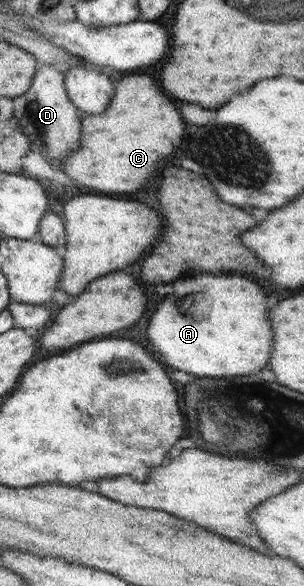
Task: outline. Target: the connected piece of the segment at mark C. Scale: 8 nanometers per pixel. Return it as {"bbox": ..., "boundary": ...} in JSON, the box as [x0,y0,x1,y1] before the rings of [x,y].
{"bbox":[60,75,185,193],"boundary":[[[127,75],[117,81],[105,115],[84,114],[81,123],[81,149],[74,150],[63,159],[60,169],[75,181],[77,187],[87,187],[89,191],[99,193],[131,193],[151,183],[161,169],[159,163],[173,155],[183,143],[181,137],[185,137],[185,121],[177,105],[147,75]]]}

